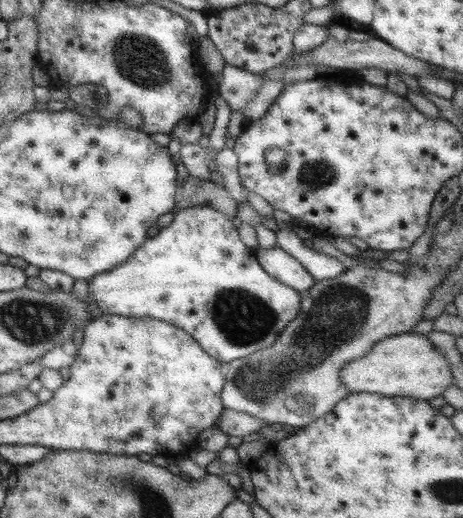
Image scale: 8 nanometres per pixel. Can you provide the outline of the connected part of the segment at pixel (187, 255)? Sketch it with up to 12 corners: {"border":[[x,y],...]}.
{"border":[[210,206],[89,280],[104,314],[185,330],[225,365],[300,292]]}

